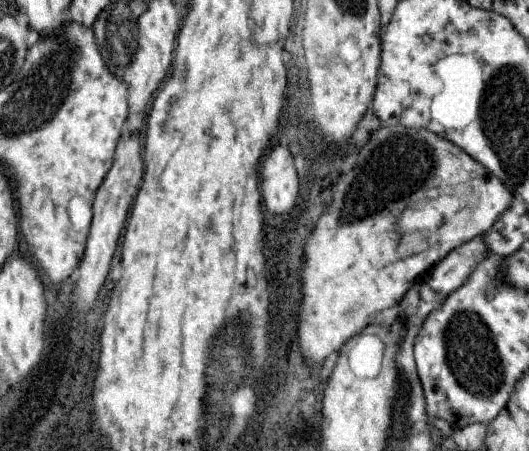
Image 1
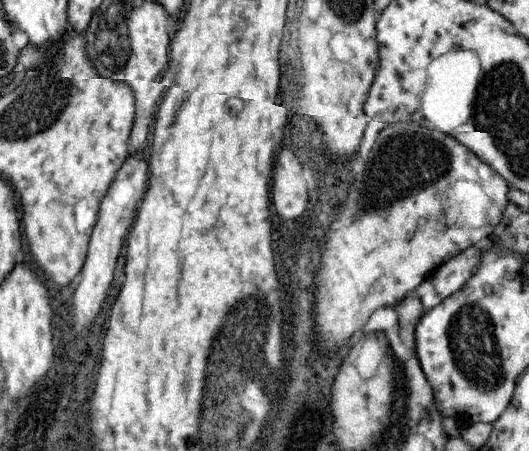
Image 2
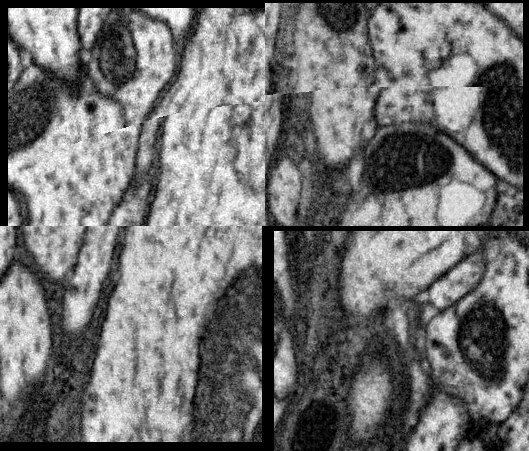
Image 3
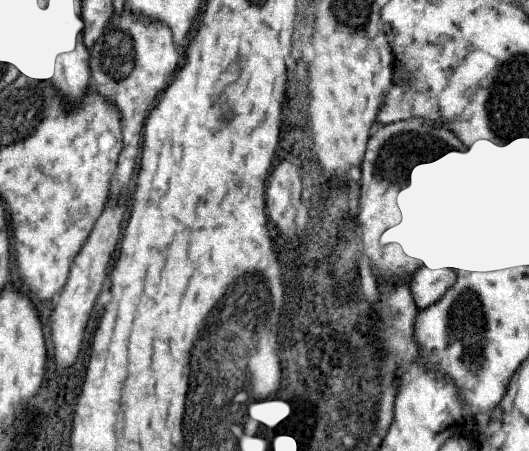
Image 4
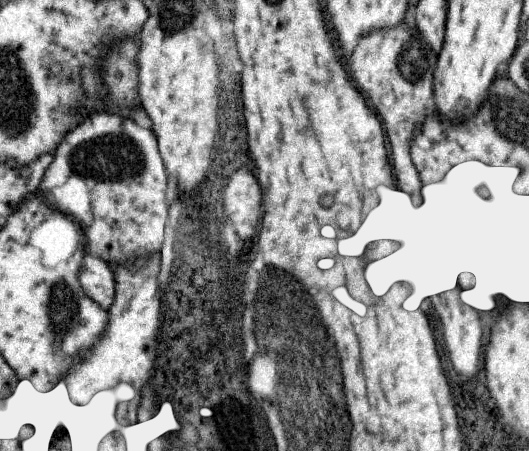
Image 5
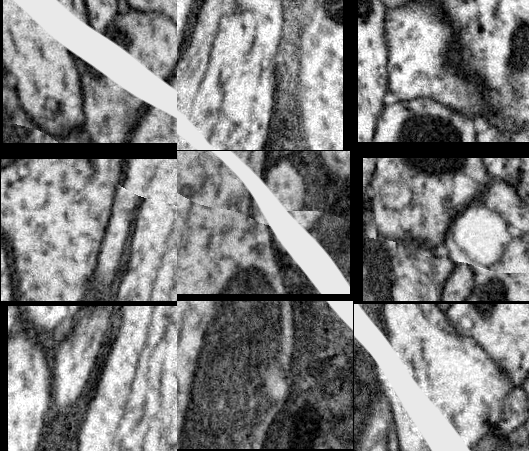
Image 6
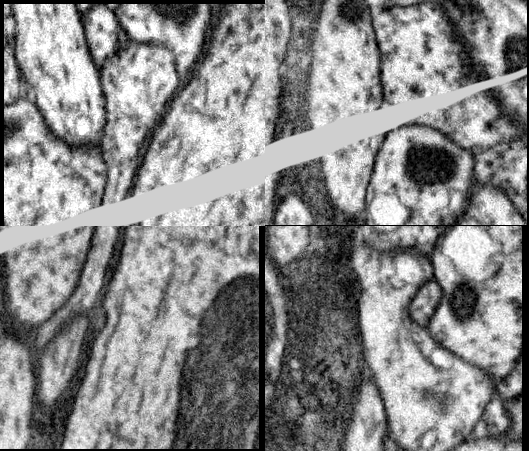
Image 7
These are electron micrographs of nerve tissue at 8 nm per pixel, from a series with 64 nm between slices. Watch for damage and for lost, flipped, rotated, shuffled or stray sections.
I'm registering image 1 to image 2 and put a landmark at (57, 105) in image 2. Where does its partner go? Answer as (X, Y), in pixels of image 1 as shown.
(50, 104)

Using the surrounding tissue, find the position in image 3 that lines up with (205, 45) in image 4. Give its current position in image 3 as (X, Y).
(204, 54)

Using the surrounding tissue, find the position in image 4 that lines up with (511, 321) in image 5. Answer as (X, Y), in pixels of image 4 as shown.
(17, 321)

